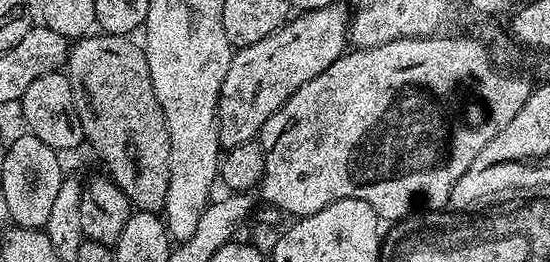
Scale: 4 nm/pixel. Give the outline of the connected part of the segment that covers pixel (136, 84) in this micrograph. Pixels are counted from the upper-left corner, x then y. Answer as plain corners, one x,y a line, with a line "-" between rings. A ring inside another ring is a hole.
89,35
69,48
66,76
74,91
74,107
82,119
84,140
108,168
107,176
120,186
137,210
159,214
170,187
170,131
154,95
150,67
139,44
124,35

